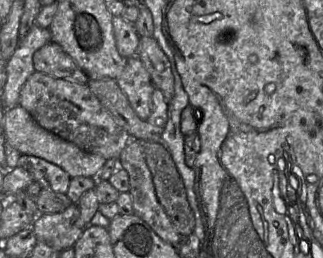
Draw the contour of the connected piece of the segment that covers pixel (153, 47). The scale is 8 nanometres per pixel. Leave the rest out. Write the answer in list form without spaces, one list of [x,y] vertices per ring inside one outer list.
[[[153,36],[140,37],[137,57],[150,74],[154,86],[162,91],[169,103],[174,95],[174,76],[167,56]]]

